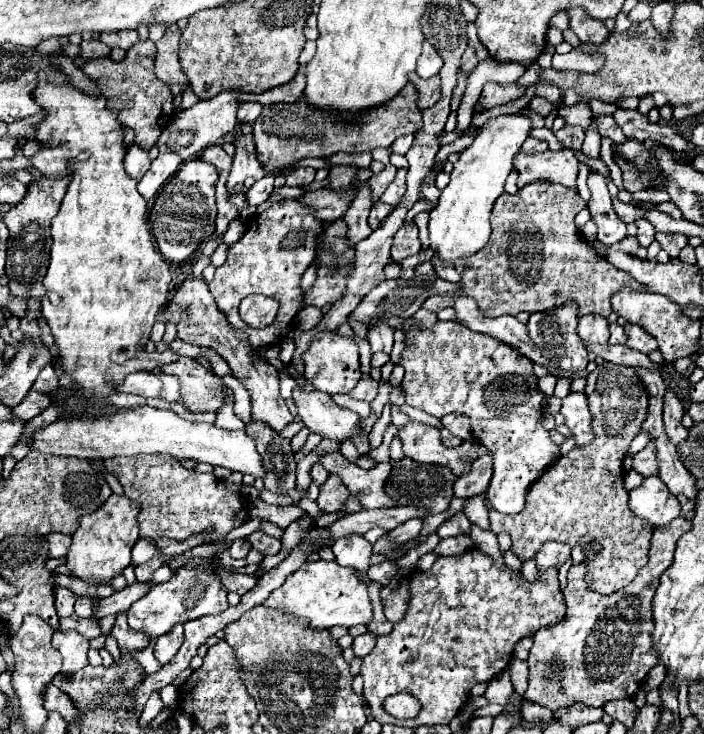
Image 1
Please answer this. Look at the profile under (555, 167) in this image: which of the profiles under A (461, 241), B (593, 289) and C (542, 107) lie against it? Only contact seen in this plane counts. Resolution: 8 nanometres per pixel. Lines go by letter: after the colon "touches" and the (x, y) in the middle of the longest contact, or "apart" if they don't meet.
A: touches (513, 159)
B: touches (549, 182)
C: apart

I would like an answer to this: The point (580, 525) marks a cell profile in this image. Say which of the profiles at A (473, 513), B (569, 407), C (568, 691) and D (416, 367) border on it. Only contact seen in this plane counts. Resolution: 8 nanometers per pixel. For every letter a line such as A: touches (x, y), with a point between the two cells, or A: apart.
A: touches (488, 520)
B: touches (591, 422)
C: touches (630, 582)
D: touches (526, 493)

